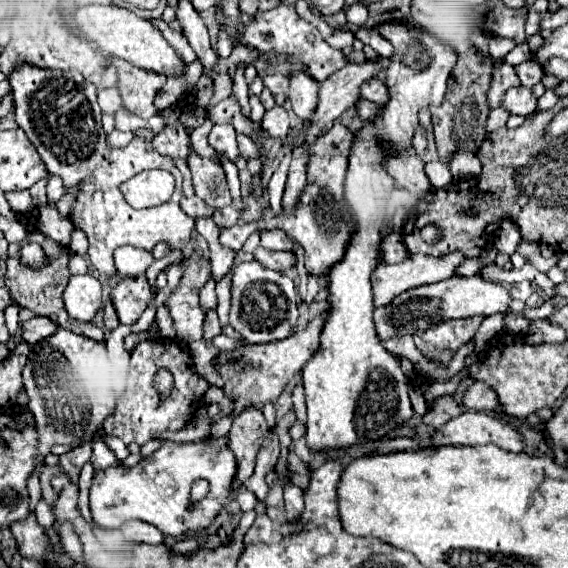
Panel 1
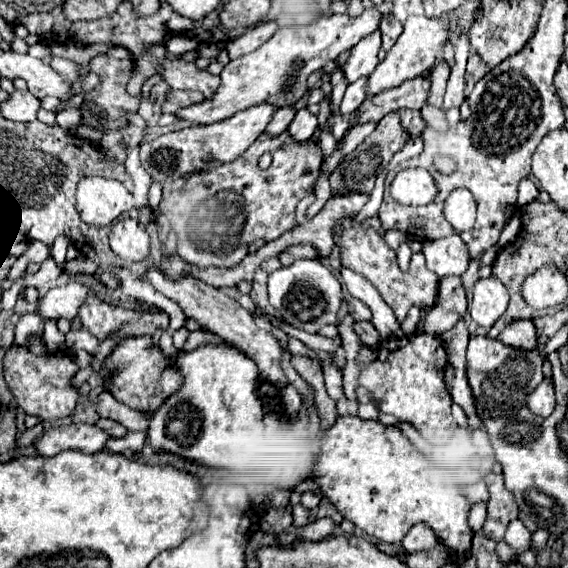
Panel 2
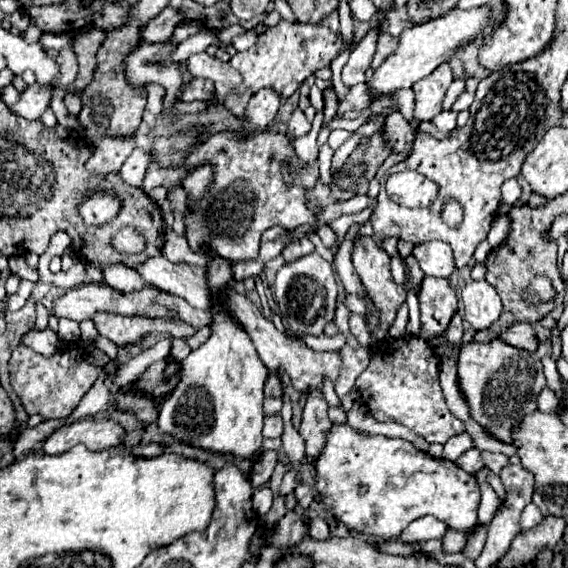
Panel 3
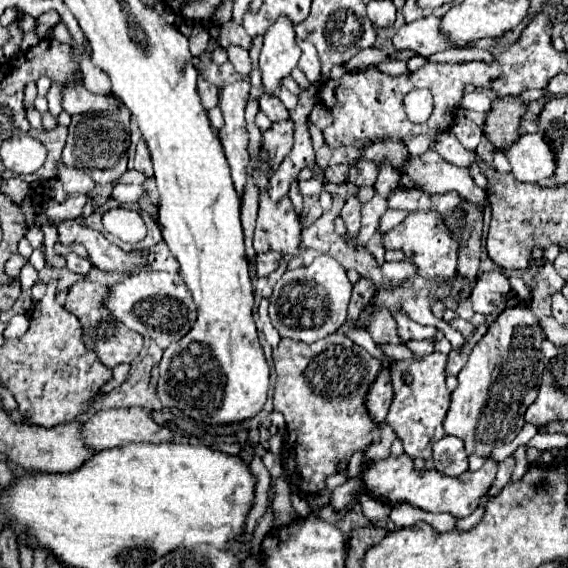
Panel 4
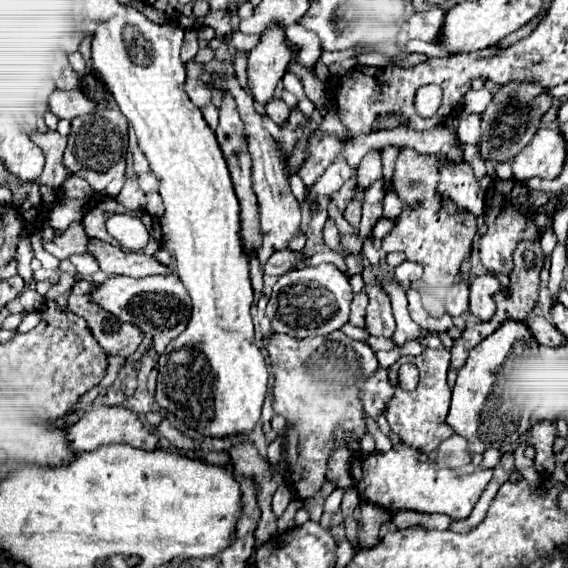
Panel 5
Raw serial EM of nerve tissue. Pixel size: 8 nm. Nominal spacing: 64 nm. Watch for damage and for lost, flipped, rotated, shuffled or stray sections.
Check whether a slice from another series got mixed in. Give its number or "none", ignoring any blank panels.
none

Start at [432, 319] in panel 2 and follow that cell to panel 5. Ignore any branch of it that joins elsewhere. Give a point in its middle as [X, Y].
[434, 307]

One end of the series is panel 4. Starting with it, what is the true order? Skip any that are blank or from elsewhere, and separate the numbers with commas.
4, 5, 1, 3, 2

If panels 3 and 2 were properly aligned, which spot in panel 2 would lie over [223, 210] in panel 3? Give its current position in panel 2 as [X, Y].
[213, 218]

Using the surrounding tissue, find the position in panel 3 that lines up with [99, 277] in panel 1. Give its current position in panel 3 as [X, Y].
[464, 280]

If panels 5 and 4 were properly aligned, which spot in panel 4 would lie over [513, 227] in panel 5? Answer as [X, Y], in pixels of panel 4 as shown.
[522, 228]

